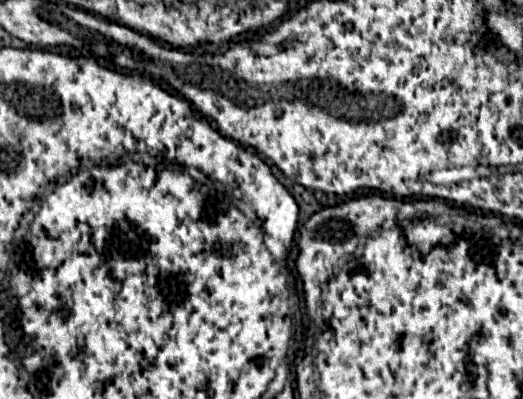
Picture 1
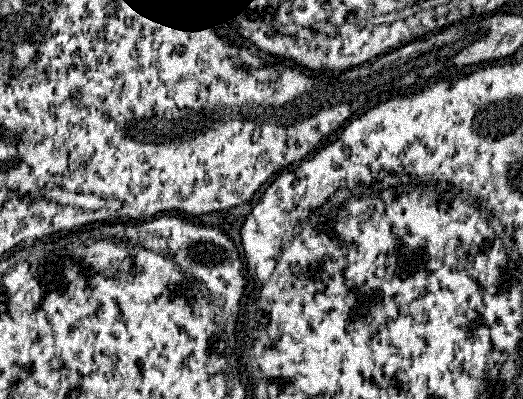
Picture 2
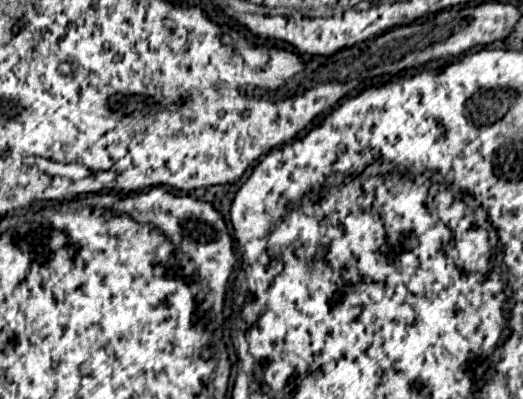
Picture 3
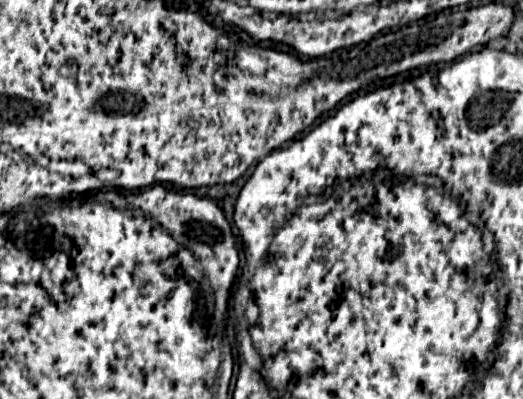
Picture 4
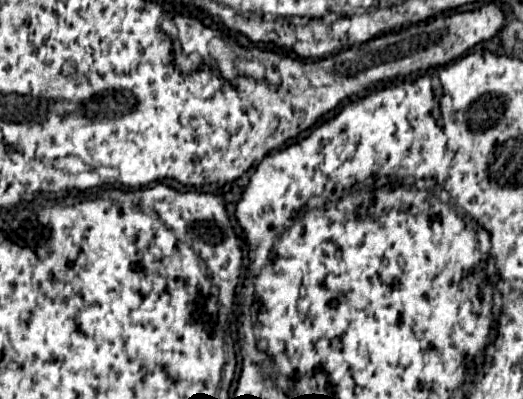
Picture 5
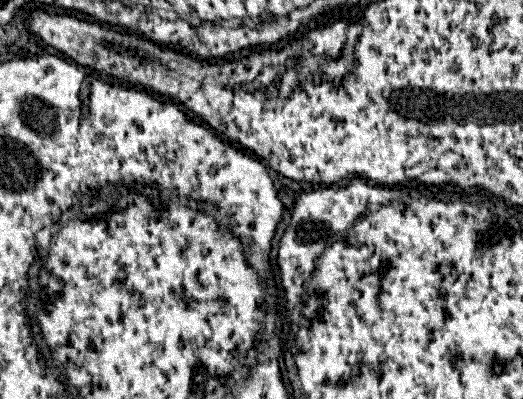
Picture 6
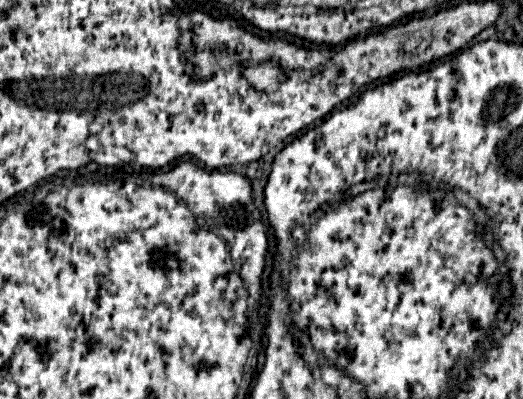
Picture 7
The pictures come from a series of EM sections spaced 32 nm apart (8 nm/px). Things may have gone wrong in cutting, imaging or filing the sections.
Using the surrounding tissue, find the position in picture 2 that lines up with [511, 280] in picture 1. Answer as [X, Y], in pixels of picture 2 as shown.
[26, 308]

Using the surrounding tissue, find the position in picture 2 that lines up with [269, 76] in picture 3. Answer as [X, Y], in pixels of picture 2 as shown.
[278, 97]

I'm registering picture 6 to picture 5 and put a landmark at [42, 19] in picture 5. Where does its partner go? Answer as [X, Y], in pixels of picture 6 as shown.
[480, 19]

